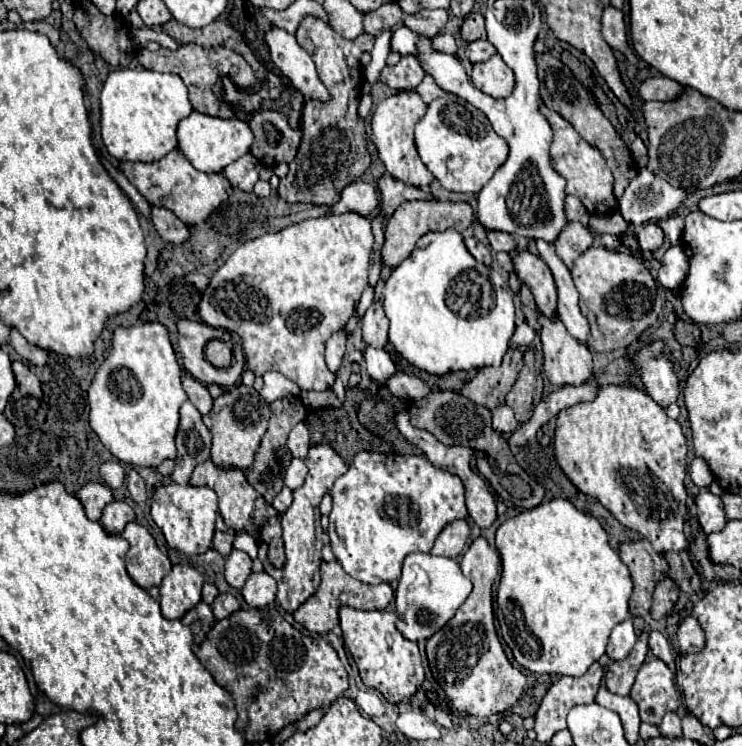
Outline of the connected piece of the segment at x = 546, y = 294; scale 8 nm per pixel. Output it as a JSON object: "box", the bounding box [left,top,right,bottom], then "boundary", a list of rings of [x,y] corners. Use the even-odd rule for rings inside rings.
{"box":[513,251,557,317],"boundary":[[[515,251],[513,267],[515,275],[531,289],[539,311],[551,317],[557,311],[557,293],[551,271],[547,269],[547,265],[543,265],[543,259],[529,251]]]}

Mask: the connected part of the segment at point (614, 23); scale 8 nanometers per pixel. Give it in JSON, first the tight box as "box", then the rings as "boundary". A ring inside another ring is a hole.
{"box":[601,7,637,65],"boundary":[[[607,7],[603,11],[601,25],[603,25],[603,39],[607,41],[607,45],[613,47],[613,49],[619,49],[633,65],[637,65],[637,59],[627,45],[627,29],[625,29],[623,13],[615,7]]]}

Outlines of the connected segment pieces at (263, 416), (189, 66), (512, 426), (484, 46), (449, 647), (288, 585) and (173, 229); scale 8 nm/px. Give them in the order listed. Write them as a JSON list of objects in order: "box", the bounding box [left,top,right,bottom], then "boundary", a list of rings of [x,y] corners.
[{"box":[203,385,269,471],"boundary":[[[235,385],[225,391],[221,397],[215,399],[211,413],[203,417],[205,425],[213,433],[213,447],[211,447],[211,461],[221,469],[241,469],[245,471],[253,463],[253,455],[261,443],[261,437],[267,431],[269,421],[269,403],[247,385]]]},{"box":[165,45,257,117],"boundary":[[[183,45],[183,47],[179,47],[179,49],[175,49],[175,51],[171,51],[167,55],[165,71],[177,73],[183,79],[183,83],[189,89],[189,101],[191,101],[195,111],[207,113],[207,115],[213,115],[213,117],[235,117],[235,111],[231,109],[231,105],[227,105],[225,101],[217,99],[217,95],[213,93],[213,87],[215,87],[215,83],[217,83],[221,73],[227,73],[231,77],[231,81],[240,89],[247,89],[257,85],[255,73],[247,65],[247,61],[239,53],[235,53],[231,49],[225,49],[225,47]]]},{"box":[491,405,517,435],"boundary":[[[499,405],[491,413],[493,413],[493,429],[497,433],[507,435],[507,433],[513,433],[517,429],[517,419],[513,415],[513,409],[509,409],[507,405]]]},{"box":[467,41,497,63],"boundary":[[[473,41],[467,45],[467,55],[471,59],[471,63],[481,63],[487,61],[489,57],[493,57],[497,53],[497,49],[489,43],[489,41]]]},{"box":[425,537,527,717],"boundary":[[[477,537],[469,545],[469,549],[465,551],[465,555],[461,559],[461,571],[463,571],[465,577],[471,579],[473,591],[465,599],[465,603],[457,609],[457,613],[449,619],[449,623],[427,639],[427,647],[425,647],[431,673],[437,679],[437,683],[443,687],[447,697],[451,699],[453,709],[459,711],[459,713],[473,715],[473,717],[489,717],[489,715],[495,715],[495,713],[503,713],[507,707],[511,707],[519,701],[519,697],[523,695],[523,691],[527,687],[527,677],[509,663],[509,659],[505,657],[503,645],[499,643],[497,629],[495,629],[493,595],[491,593],[493,593],[493,581],[499,573],[499,565],[501,565],[499,553],[493,547],[489,547],[485,537]]]},{"box":[259,443,347,613],"boundary":[[[319,443],[319,445],[311,447],[309,455],[305,457],[305,465],[309,467],[307,481],[305,481],[303,487],[293,491],[293,505],[285,511],[283,521],[281,521],[281,525],[283,525],[283,543],[285,543],[285,565],[277,573],[271,573],[271,563],[265,563],[267,561],[267,545],[265,543],[259,545],[259,559],[263,561],[265,571],[279,585],[277,603],[287,613],[293,613],[301,603],[305,603],[319,589],[321,583],[319,568],[322,563],[321,551],[324,543],[320,538],[323,534],[323,529],[320,523],[321,513],[318,507],[319,503],[321,503],[321,497],[325,493],[329,493],[329,489],[333,487],[335,479],[341,477],[343,473],[347,473],[345,461],[327,443]]]},{"box":[151,207,189,245],"boundary":[[[153,207],[151,217],[153,217],[153,225],[163,241],[175,243],[175,245],[181,245],[183,241],[187,241],[187,237],[189,237],[187,225],[181,223],[171,211],[167,211],[163,207]]]}]

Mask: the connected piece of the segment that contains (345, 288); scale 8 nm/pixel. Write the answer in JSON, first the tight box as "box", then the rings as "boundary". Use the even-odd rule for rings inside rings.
{"box":[199,211,371,391],"boundary":[[[353,211],[307,219],[277,233],[267,233],[243,243],[217,269],[203,293],[199,315],[207,325],[235,331],[243,339],[247,369],[255,375],[263,375],[265,371],[279,371],[301,389],[325,391],[335,381],[335,375],[325,367],[325,343],[335,331],[343,329],[347,319],[353,315],[363,289],[367,287],[371,249],[371,221]]]}

